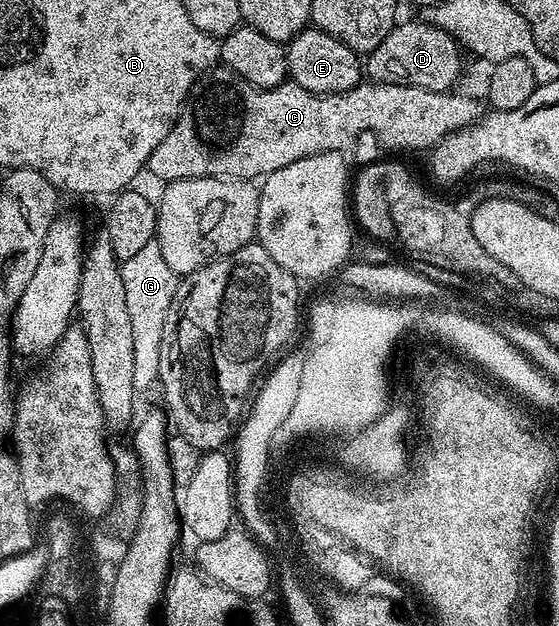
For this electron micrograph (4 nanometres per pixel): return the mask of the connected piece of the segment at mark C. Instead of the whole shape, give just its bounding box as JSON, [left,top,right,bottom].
[146,65,485,181]

